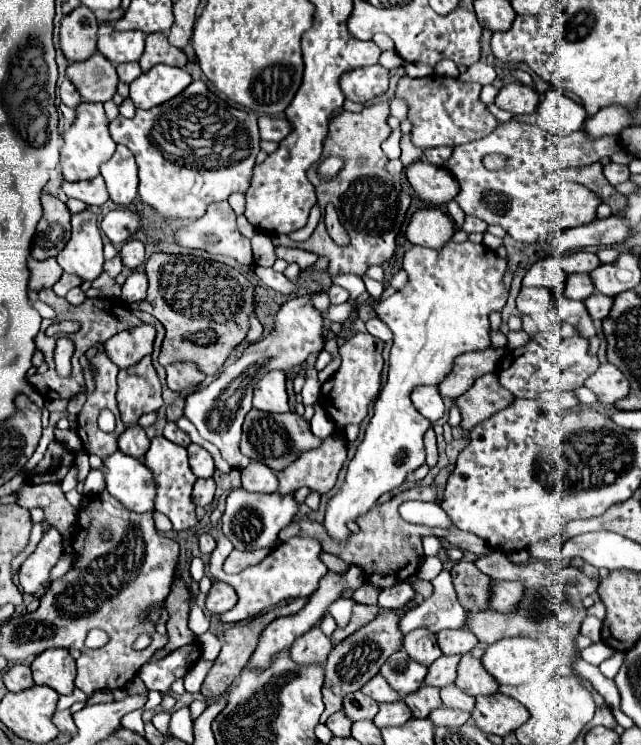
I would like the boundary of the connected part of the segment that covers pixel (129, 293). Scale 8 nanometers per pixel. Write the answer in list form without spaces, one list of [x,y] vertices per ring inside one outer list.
[[[133,271],[125,285],[121,287],[121,299],[125,303],[135,303],[135,301],[143,301],[147,295],[147,277],[143,271]]]

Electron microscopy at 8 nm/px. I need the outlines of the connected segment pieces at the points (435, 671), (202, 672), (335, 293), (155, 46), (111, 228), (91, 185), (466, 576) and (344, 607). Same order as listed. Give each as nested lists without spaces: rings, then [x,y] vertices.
[[[443,655],[439,657],[431,667],[429,673],[425,677],[425,685],[431,687],[445,687],[445,685],[453,685],[457,679],[457,663],[459,663],[459,655]]]
[[[199,659],[185,675],[185,689],[189,693],[197,693],[201,689],[201,683],[205,681],[205,675],[209,673],[209,669],[213,667],[213,661],[207,659]]]
[[[331,285],[329,291],[327,291],[327,295],[329,296],[330,302],[334,305],[344,303],[349,298],[348,291],[345,291],[343,287],[337,287],[337,285]]]
[[[151,33],[145,37],[145,51],[139,63],[143,71],[149,71],[157,63],[165,63],[171,67],[185,67],[187,57],[181,49],[173,47],[163,33]]]
[[[127,209],[109,211],[101,221],[101,229],[111,239],[111,243],[125,243],[137,231],[137,227],[139,215]]]
[[[95,177],[95,179],[89,179],[89,181],[73,181],[73,183],[65,181],[61,185],[61,189],[67,197],[79,199],[85,205],[103,205],[109,199],[109,195],[105,193],[103,177]]]
[[[457,561],[451,569],[451,577],[459,603],[463,605],[465,611],[477,613],[491,609],[489,601],[491,601],[491,587],[495,581],[489,575],[481,573],[473,563]]]
[[[341,599],[329,607],[329,613],[337,621],[337,627],[347,627],[347,621],[353,619],[353,607],[355,607],[353,599]]]

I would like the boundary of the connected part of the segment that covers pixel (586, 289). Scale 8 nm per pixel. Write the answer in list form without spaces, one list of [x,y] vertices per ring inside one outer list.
[[[579,273],[579,275],[569,275],[567,277],[567,285],[565,285],[565,297],[569,299],[587,299],[589,295],[595,293],[593,281],[587,273]]]

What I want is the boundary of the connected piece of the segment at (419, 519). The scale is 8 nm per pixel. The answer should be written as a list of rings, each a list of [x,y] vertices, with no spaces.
[[[405,501],[399,507],[399,515],[413,525],[425,525],[425,527],[439,527],[439,529],[453,529],[453,521],[449,515],[441,509],[439,503],[425,503],[425,501]]]

